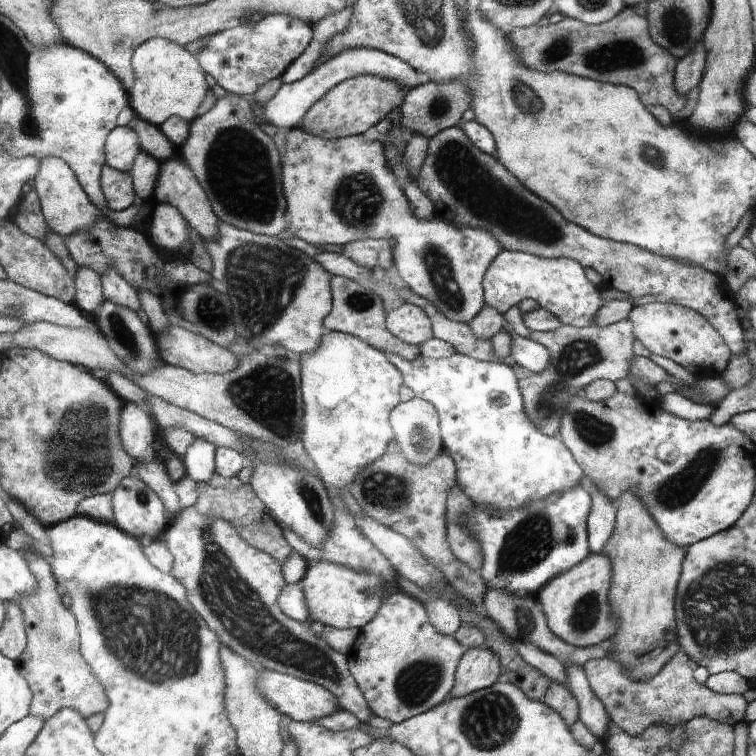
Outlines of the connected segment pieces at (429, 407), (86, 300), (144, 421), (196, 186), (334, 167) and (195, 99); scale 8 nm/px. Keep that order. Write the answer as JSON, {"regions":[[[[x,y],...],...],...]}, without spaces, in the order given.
{"regions":[[[[414,397],[396,406],[391,414],[391,422],[402,455],[412,464],[424,466],[434,460],[442,450],[442,430],[440,414],[436,406],[427,400]]],[[[78,267],[75,272],[75,286],[78,288],[78,292],[75,294],[75,303],[80,311],[91,312],[96,314],[101,302],[105,299],[104,291],[101,283],[101,276],[90,267]]],[[[127,401],[122,412],[121,442],[131,454],[134,462],[144,458],[151,451],[156,423],[151,415],[135,402]]],[[[176,154],[170,160],[159,163],[159,175],[152,201],[154,204],[160,202],[175,206],[187,220],[189,226],[194,228],[204,241],[213,243],[219,237],[219,218],[212,210],[208,195],[179,154]]],[[[294,127],[286,134],[284,140],[280,142],[280,147],[282,156],[281,181],[283,182],[283,194],[287,200],[288,228],[290,228],[296,237],[302,238],[302,240],[306,240],[306,242],[312,243],[316,247],[328,246],[328,244],[332,244],[332,246],[336,246],[336,244],[338,246],[345,246],[352,241],[359,241],[360,239],[386,239],[394,245],[396,270],[398,270],[398,274],[406,282],[406,286],[409,289],[412,289],[416,294],[422,295],[424,298],[430,299],[449,319],[470,323],[478,316],[480,309],[486,304],[483,278],[488,273],[488,270],[490,270],[490,266],[492,266],[495,258],[504,250],[495,234],[492,234],[487,228],[471,227],[464,223],[457,223],[455,220],[444,221],[439,220],[438,217],[432,219],[417,217],[413,213],[413,206],[409,203],[406,192],[400,186],[395,170],[389,165],[388,158],[385,157],[385,146],[378,139],[371,140],[365,135],[354,135],[336,140],[323,139],[310,134],[302,127]]],[[[162,37],[143,43],[144,46],[140,45],[140,50],[136,50],[136,58],[131,58],[131,62],[136,62],[136,78],[140,78],[136,90],[128,91],[129,104],[136,116],[159,128],[171,117],[180,117],[191,123],[208,92],[199,59],[185,47]]]]}

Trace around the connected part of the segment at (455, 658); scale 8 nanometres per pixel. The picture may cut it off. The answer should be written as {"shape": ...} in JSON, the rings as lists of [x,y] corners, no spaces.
{"shape":[[[396,590],[384,600],[376,618],[367,622],[358,634],[358,640],[346,654],[349,669],[363,691],[371,711],[380,718],[401,723],[422,714],[444,702],[455,686],[455,673],[466,652],[462,643],[453,635],[437,631],[430,621],[426,606],[408,593]]]}

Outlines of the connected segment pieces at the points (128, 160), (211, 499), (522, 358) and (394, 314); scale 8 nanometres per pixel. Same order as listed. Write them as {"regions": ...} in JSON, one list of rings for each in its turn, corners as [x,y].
{"regions":[[[[128,125],[111,130],[106,142],[106,164],[116,170],[129,172],[142,152],[139,135]]],[[[215,472],[207,481],[199,482],[198,486],[199,497],[196,506],[199,511],[215,514],[230,521],[246,542],[272,555],[280,564],[288,560],[294,551],[291,543],[287,541],[286,533],[279,522],[250,483],[244,483],[238,476],[223,477]]],[[[512,332],[513,346],[510,358],[530,372],[542,373],[552,362],[552,354],[542,343]]],[[[403,303],[388,313],[389,330],[404,342],[419,346],[434,336],[431,317],[419,306]]]]}

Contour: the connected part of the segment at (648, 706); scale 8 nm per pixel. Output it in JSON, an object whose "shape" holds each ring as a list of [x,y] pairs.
{"shape":[[[682,649],[670,661],[666,661],[658,673],[647,679],[637,679],[633,669],[610,657],[588,660],[583,664],[583,669],[588,673],[589,685],[603,704],[610,720],[633,737],[652,725],[666,723],[673,727],[678,723],[685,724],[696,716],[706,716],[732,727],[744,722],[746,718],[747,702],[743,696],[719,694],[706,686],[700,686],[692,678],[690,658]]]}

